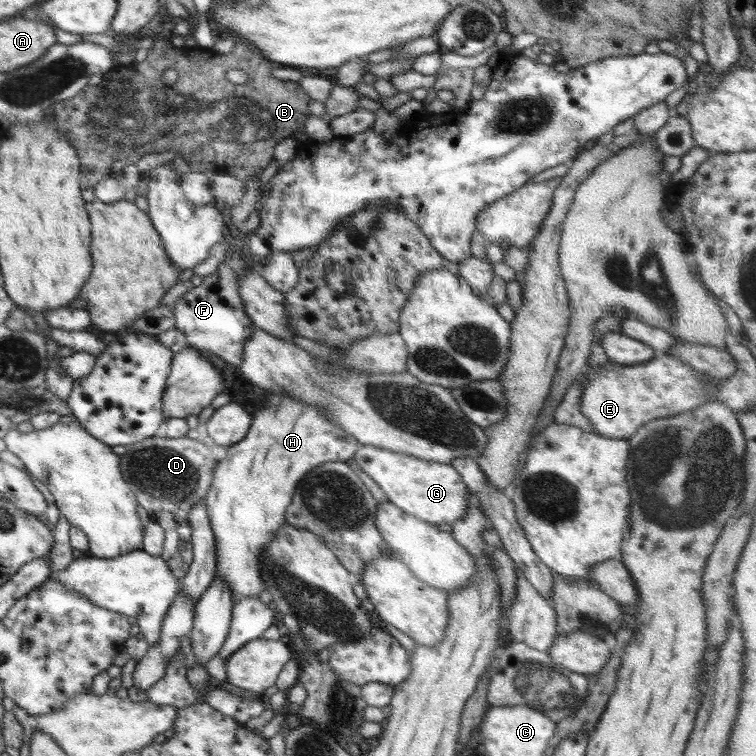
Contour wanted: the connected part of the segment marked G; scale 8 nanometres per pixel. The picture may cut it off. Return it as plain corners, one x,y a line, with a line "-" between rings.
372,445
362,446
356,452
356,462
386,494
391,504
427,524
451,525
465,516
468,490
450,463
427,461

